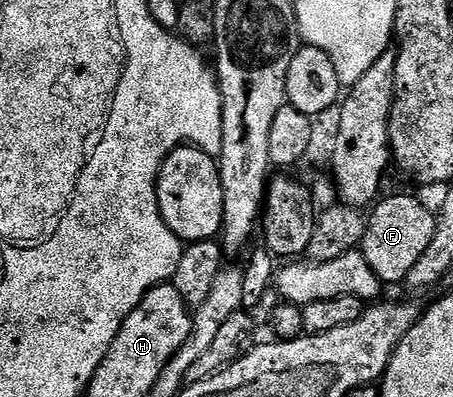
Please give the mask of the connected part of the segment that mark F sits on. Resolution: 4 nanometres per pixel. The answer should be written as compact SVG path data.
M386 196L370 209L361 250L365 254L365 260L369 262L369 266L373 266L373 272L384 285L402 285L409 270L413 270L413 266L421 262L421 254L429 250L437 216L415 196Z

